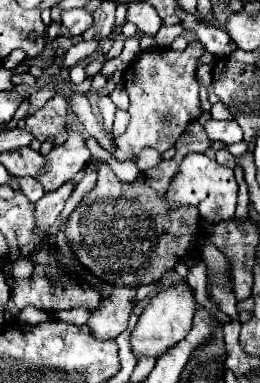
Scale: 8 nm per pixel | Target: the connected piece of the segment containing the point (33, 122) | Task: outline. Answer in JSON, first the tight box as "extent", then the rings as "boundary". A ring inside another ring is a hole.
{"extent":[25,94,67,146],"boundary":[[[57,94],[37,114],[25,118],[26,127],[39,142],[53,138],[53,146],[57,146],[65,142],[63,138],[65,130],[61,130],[65,128],[65,120],[67,120],[65,116],[67,116],[67,94]]]}

